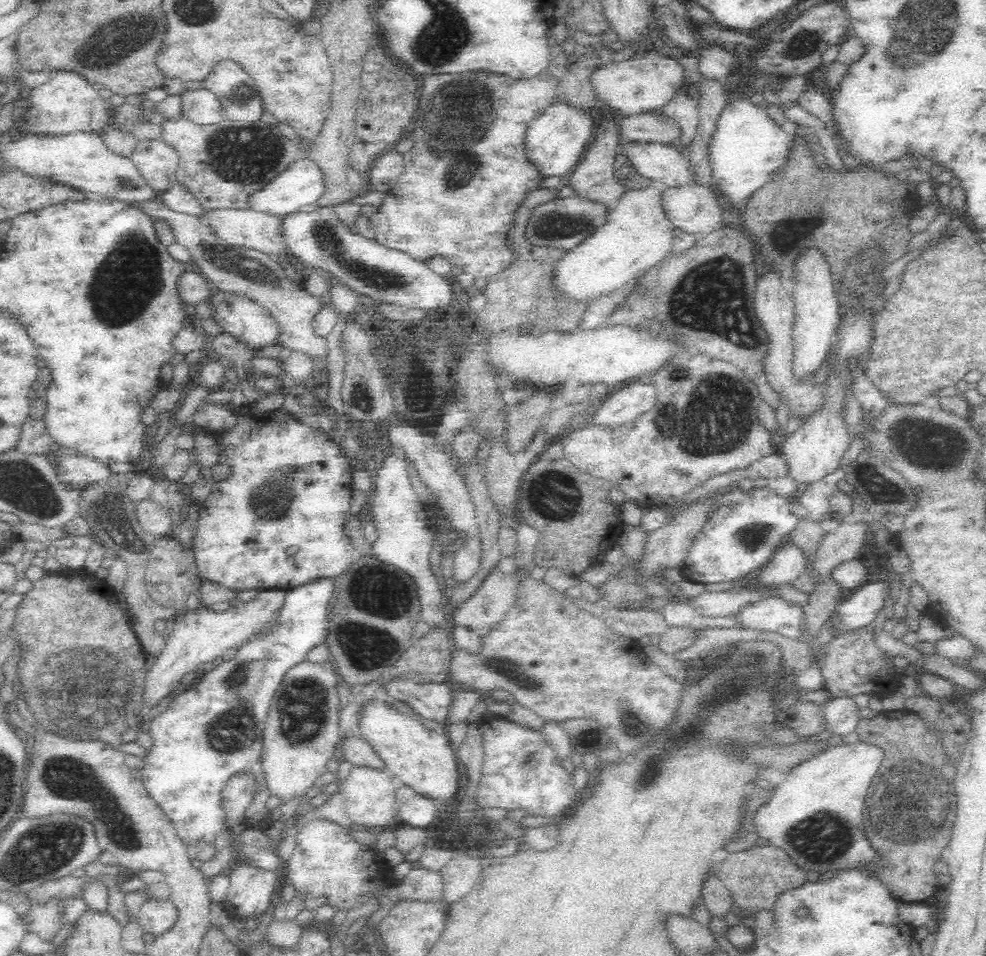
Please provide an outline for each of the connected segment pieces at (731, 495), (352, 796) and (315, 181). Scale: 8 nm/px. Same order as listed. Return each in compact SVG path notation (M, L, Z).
M838 464L832 472L808 484L797 507L792 507L790 502L774 495L767 487L755 487L747 493L739 489L724 493L721 498L723 507L694 534L688 546L688 554L681 565L685 578L702 584L749 579L751 573L763 567L786 541L800 516L822 521L828 496L832 494L836 480L842 478L842 470L844 466Z
M354 766L348 778L342 784L340 798L344 798L344 811L356 827L369 829L382 828L393 829L398 821L398 807L395 800L397 782L392 776L388 776L385 770L366 768L366 766Z
M307 155L294 162L290 169L284 170L278 178L274 178L260 192L254 194L250 205L253 210L258 210L270 214L287 215L296 213L299 208L306 205L314 205L324 197L326 188L326 175L322 166L314 163Z

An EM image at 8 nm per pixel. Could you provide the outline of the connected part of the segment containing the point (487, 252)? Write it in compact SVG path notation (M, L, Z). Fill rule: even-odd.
M547 69L542 70L536 76L528 78L514 77L500 72L488 72L487 70L466 70L466 72L460 73L430 73L423 75L424 86L422 86L422 92L420 92L418 106L415 111L414 144L412 144L412 149L403 155L406 166L394 186L388 191L388 197L383 200L382 206L378 208L378 213L370 217L372 226L376 231L375 241L382 246L405 252L418 261L425 262L435 256L444 257L453 266L462 269L464 273L469 273L474 278L487 279L504 272L508 268L512 268L513 264L519 261L520 253L511 243L509 232L515 228L517 212L522 210L526 198L542 186L542 182L546 177L540 171L540 167L530 158L530 152L526 147L526 132L530 122L538 117L540 111L552 103L554 96L559 91L563 76L563 74L559 76L550 74Z

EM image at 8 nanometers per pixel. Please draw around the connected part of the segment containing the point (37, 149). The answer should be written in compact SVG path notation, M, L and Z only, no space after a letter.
M96 131L47 135L36 138L37 134L22 138L6 146L2 152L16 167L42 177L59 179L85 190L99 198L114 198L118 202L136 203L156 198L158 193L152 188L140 169L129 157L111 152L99 138Z

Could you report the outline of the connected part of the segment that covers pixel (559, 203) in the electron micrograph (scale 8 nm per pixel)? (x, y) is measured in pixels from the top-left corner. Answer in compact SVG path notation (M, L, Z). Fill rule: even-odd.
M572 195L569 198L556 198L556 200L538 206L533 211L533 217L530 218L525 231L530 242L538 246L574 248L608 222L610 209L609 204L579 195Z

